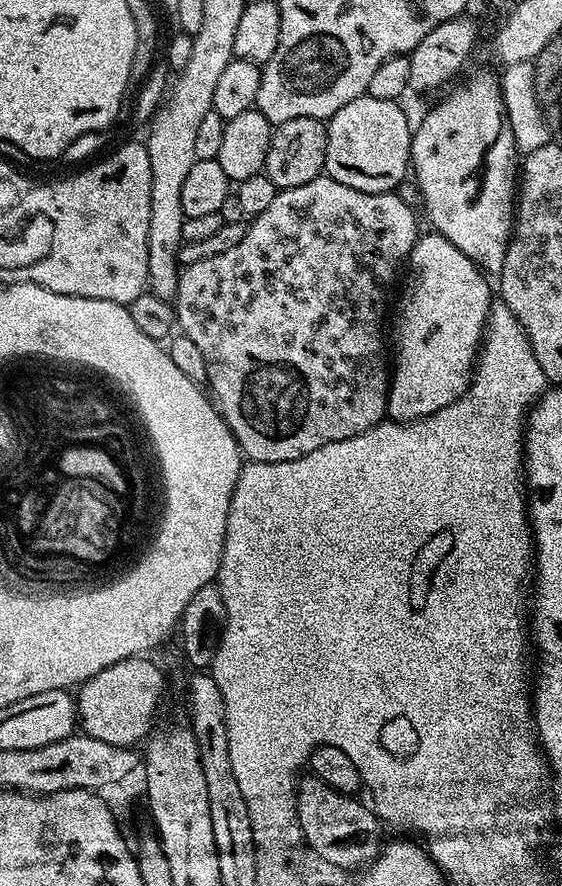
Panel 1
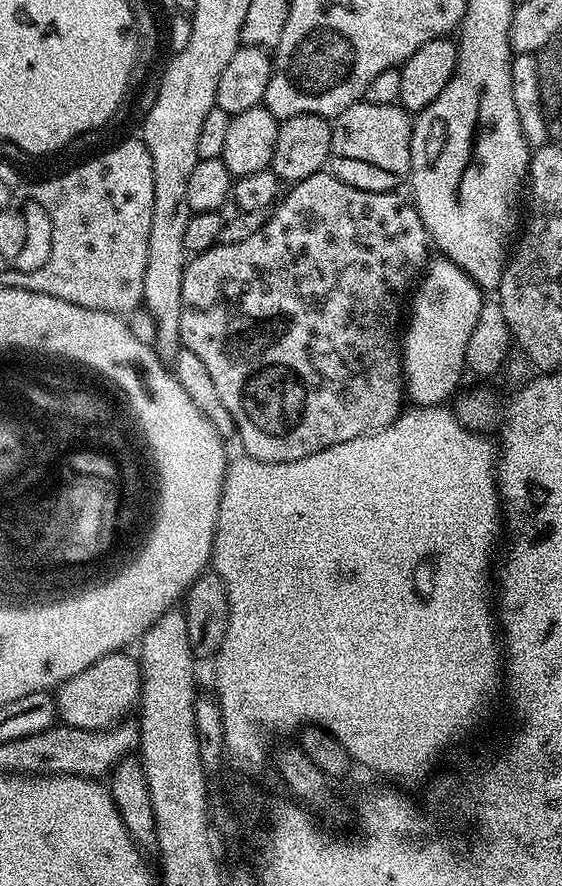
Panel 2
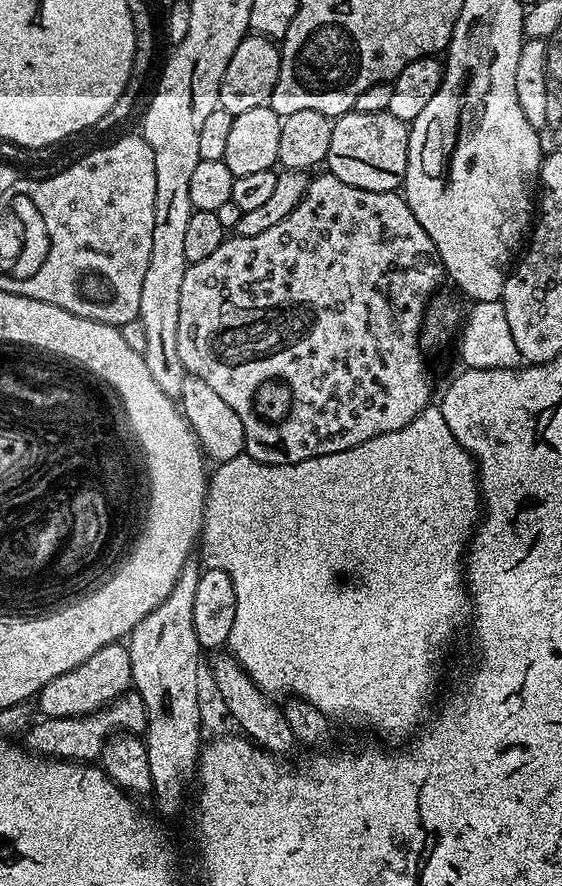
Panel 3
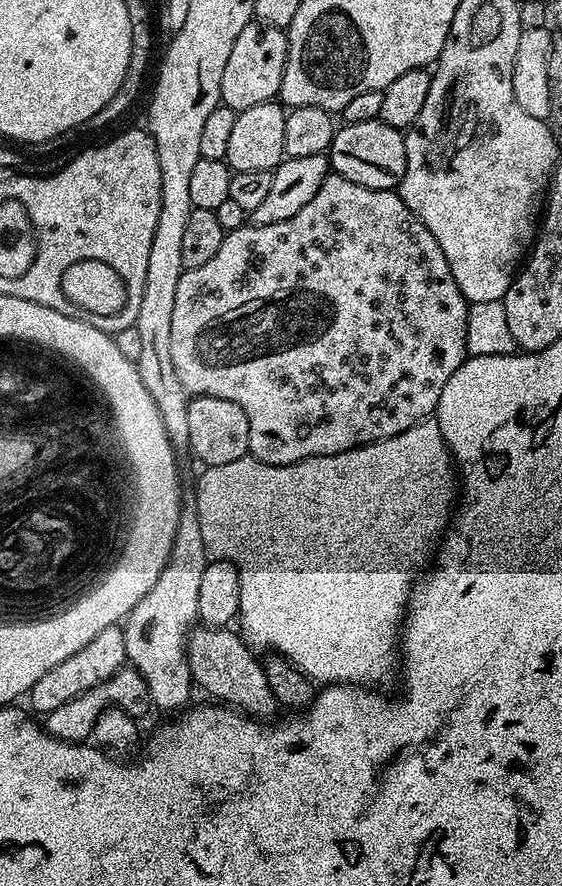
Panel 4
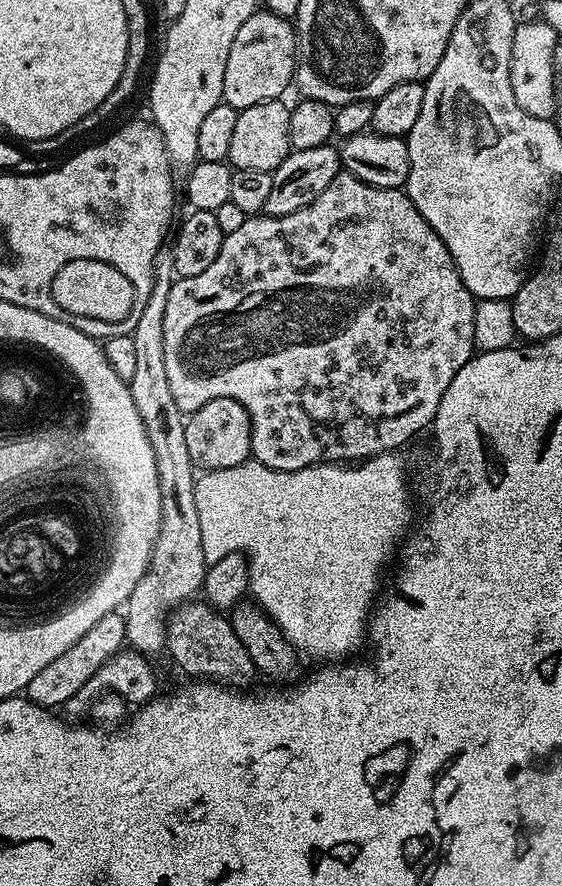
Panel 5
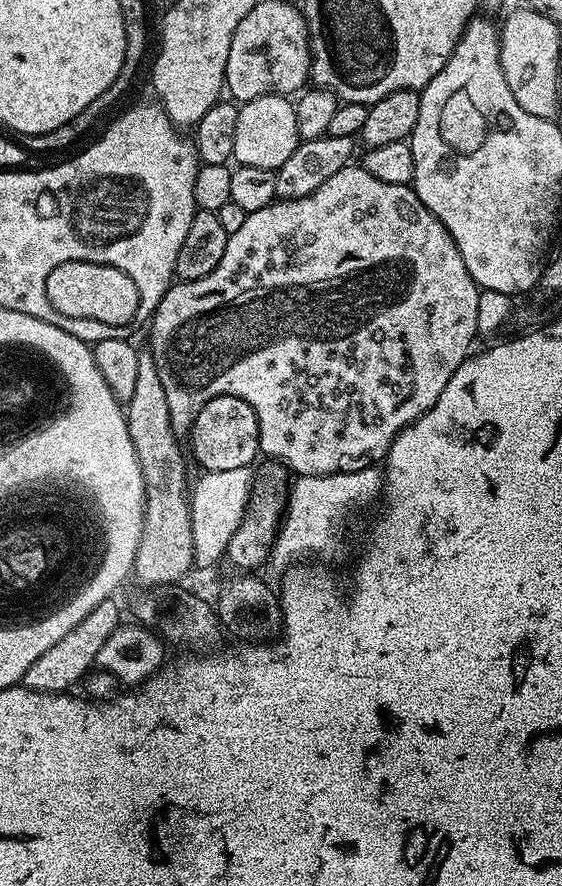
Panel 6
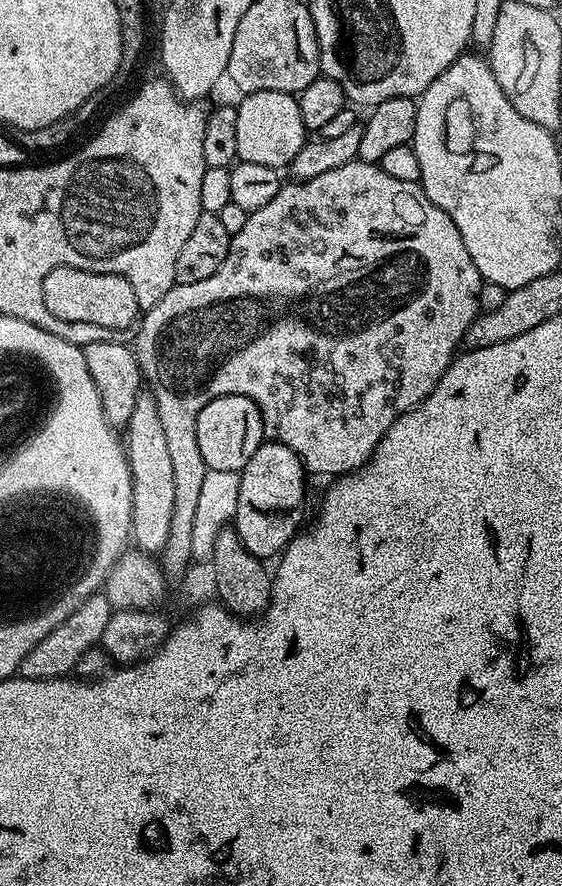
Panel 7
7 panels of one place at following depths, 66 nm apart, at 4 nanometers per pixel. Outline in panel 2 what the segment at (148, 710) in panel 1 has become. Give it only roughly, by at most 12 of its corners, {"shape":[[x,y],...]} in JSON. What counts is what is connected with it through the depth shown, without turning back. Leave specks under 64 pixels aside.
{"shape":[[107,652],[55,689],[57,717],[109,729],[140,702],[140,661]]}

